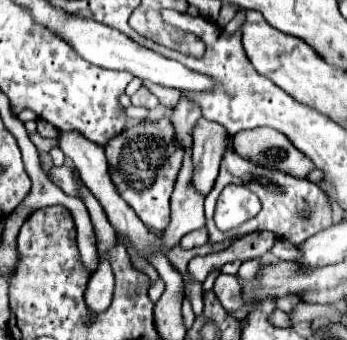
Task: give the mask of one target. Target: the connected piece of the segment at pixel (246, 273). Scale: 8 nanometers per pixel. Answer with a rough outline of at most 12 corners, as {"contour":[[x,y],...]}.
{"contour":[[261,259],[245,261],[239,269],[237,277],[251,279],[259,265]]}

